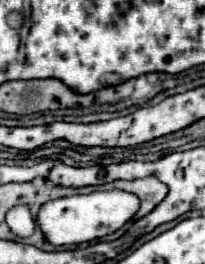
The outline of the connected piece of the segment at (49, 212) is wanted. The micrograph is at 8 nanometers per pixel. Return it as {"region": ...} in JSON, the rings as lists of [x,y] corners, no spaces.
{"region":[[[120,189],[94,191],[88,195],[60,197],[44,203],[44,207],[40,207],[38,211],[36,223],[42,229],[48,243],[56,247],[78,245],[78,243],[88,243],[118,231],[126,221],[130,221],[136,215],[138,209],[140,209],[140,199],[136,199],[136,195],[132,193],[126,193]]]}

